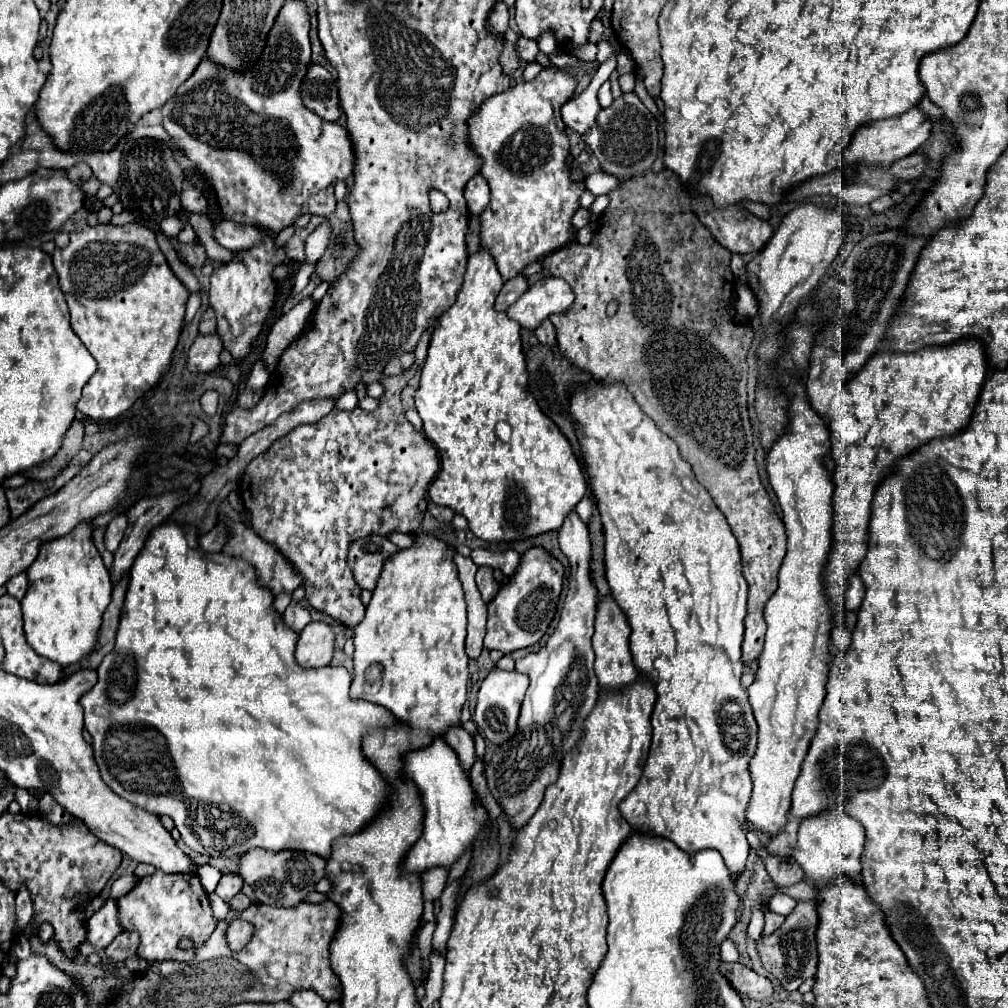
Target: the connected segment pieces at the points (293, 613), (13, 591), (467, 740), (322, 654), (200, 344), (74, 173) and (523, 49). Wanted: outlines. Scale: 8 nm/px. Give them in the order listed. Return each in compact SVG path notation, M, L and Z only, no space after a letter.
M290 604L290 606L286 608L286 612L282 614L282 618L284 618L284 624L286 624L292 632L300 632L300 630L310 622L308 610L306 610L304 606L300 606L300 604Z
M18 574L18 576L14 576L14 578L10 578L10 580L6 582L8 594L14 596L14 598L18 598L18 600L24 598L26 588L28 588L28 576L26 576L26 574Z
M452 726L452 728L444 734L444 740L458 752L458 756L460 756L462 762L464 762L464 768L470 770L470 766L474 764L474 758L476 758L472 736L470 736L462 726L456 726L456 728Z
M310 622L296 642L296 662L302 668L328 666L334 650L334 632L324 622Z
M214 334L214 336L196 336L194 344L190 346L188 352L188 372L190 374L210 374L220 366L220 356L222 352L222 340Z
M79 163L67 170L68 178L78 185L82 185L92 176L91 168L86 163Z
M520 38L520 42L518 42L518 52L520 52L520 58L522 58L522 60L532 62L532 60L536 60L536 54L540 52L540 48L538 48L538 42L536 42L536 40Z

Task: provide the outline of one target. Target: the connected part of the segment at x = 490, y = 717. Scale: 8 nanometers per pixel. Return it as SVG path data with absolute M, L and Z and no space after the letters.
M494 668L482 682L478 690L478 704L476 704L476 714L474 720L478 724L478 730L496 746L508 742L516 732L518 732L518 718L520 718L520 708L522 700L528 688L528 676L520 672L506 672Z

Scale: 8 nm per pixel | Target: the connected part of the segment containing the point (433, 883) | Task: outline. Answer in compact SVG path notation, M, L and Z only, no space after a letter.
M434 868L434 872L426 872L426 876L422 876L424 900L440 898L440 894L446 886L446 876L448 876L448 872L442 872L442 868Z

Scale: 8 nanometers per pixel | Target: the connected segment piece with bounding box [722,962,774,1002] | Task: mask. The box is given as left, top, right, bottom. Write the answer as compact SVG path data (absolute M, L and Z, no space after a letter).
M722 962L722 972L734 984L734 988L738 988L742 994L748 994L750 998L764 1002L774 994L772 980L756 974L742 962L734 962L734 964Z

